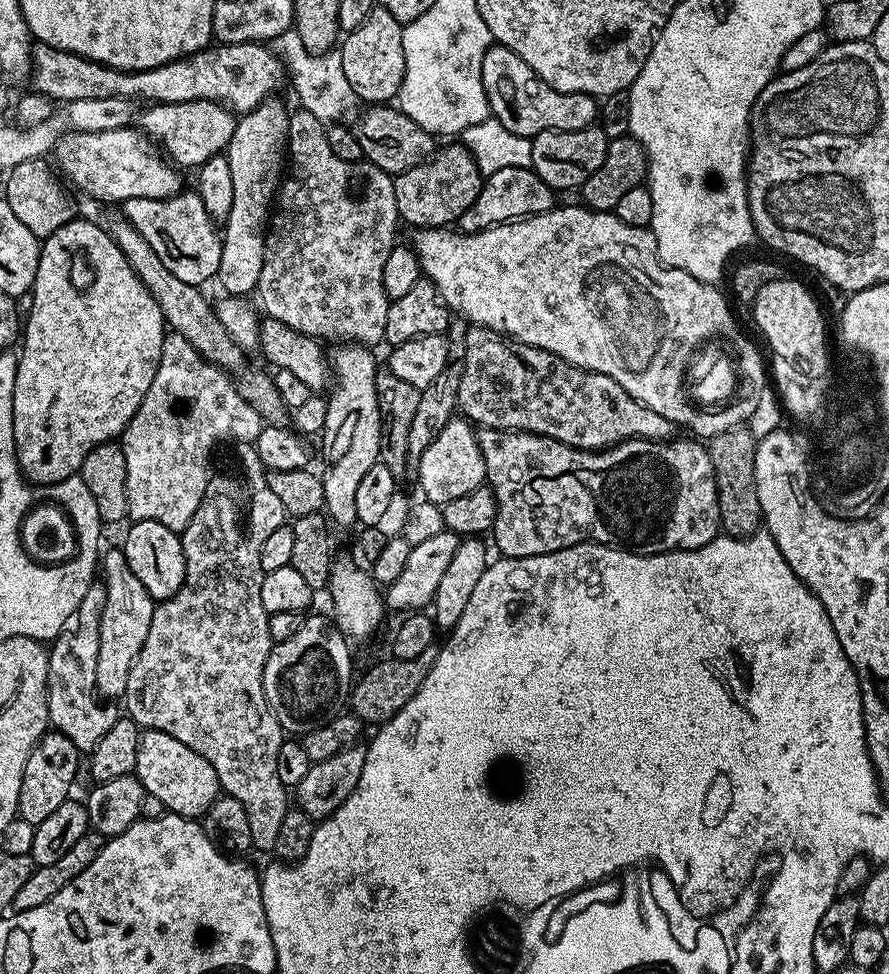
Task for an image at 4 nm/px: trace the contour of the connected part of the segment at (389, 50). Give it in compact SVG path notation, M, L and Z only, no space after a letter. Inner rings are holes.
M377 6L372 9L366 22L358 26L358 30L343 37L338 48L342 58L342 74L346 74L346 82L350 82L354 94L361 101L368 100L364 102L372 106L384 106L399 97L406 70L406 58L402 50L403 33L404 25L398 22L398 18L394 18L390 10Z

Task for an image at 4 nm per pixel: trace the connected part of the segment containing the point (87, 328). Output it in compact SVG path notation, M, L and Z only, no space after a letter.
M83 218L70 221L42 240L38 270L30 289L31 296L32 305L29 306L28 316L26 312L26 319L22 324L24 349L19 349L14 378L14 402L12 403L14 442L16 443L16 457L25 480L36 486L47 486L77 475L86 454L90 454L94 446L102 446L124 435L125 426L130 422L130 418L134 418L138 406L142 406L142 398L146 398L146 390L150 390L150 382L154 382L154 374L162 358L166 321L158 302L154 302L152 291L142 283L138 274L134 274L130 262L126 262L120 247L108 237L108 233L99 223L91 224Z

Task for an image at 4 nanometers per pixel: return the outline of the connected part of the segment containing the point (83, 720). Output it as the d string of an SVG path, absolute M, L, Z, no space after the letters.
M93 582L90 590L86 590L86 598L82 598L78 610L48 648L49 725L70 738L70 742L74 742L74 746L78 746L84 754L91 753L98 742L102 742L102 736L109 733L110 726L114 726L114 722L122 716L121 709L112 705L115 703L100 704L101 697L98 695L100 624L104 621L107 604L107 587L103 583Z

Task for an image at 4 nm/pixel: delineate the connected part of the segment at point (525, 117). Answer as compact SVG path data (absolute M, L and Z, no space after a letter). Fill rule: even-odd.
M498 43L486 50L482 58L482 86L486 90L489 113L506 130L522 134L529 138L540 132L565 132L591 128L598 120L597 97L587 96L581 92L559 92L554 90L514 50L504 48Z

